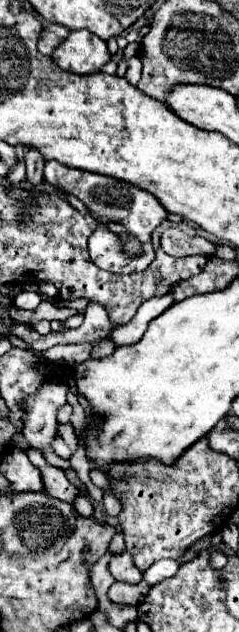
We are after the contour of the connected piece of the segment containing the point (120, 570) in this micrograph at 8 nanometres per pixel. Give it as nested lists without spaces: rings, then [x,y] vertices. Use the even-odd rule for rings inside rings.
[[[127,551],[119,553],[119,555],[113,555],[111,561],[109,561],[109,571],[111,575],[115,577],[115,581],[121,581],[121,583],[129,583],[129,585],[137,585],[141,581],[141,571],[135,567],[131,555]]]

